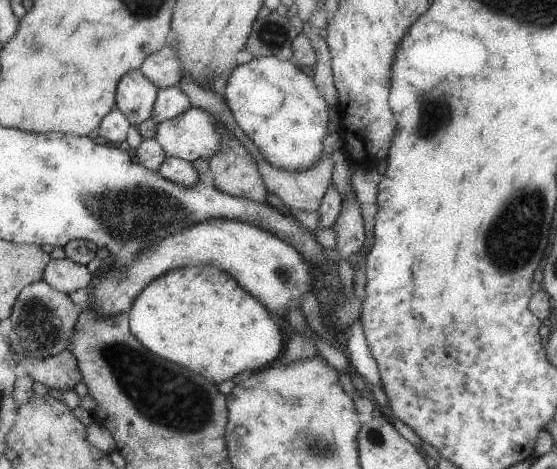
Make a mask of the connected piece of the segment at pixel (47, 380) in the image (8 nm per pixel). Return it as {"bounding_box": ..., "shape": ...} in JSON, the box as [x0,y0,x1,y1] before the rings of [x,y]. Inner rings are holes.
{"bounding_box":[17,349,82,389],"shape":[[[64,349],[60,355],[46,357],[46,359],[28,359],[26,355],[17,355],[17,363],[22,364],[28,376],[35,383],[44,384],[47,388],[75,389],[82,380],[82,373],[78,369],[78,361],[70,349]]]}

